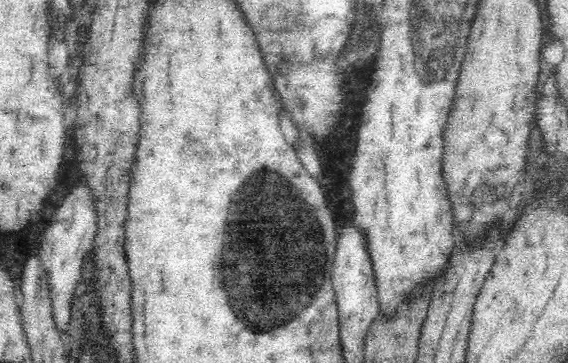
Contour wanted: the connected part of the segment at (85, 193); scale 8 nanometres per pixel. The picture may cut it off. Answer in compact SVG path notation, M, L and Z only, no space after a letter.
M79 177L68 190L68 194L62 198L62 202L56 206L52 214L52 220L47 224L44 242L40 246L42 263L50 274L50 289L52 289L52 313L58 325L60 334L70 322L70 296L76 287L76 280L80 278L80 268L83 261L88 258L92 242L97 238L99 230L99 213L97 200L94 197L94 189L88 185L84 177Z

